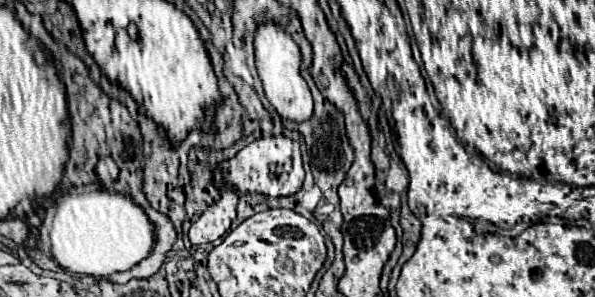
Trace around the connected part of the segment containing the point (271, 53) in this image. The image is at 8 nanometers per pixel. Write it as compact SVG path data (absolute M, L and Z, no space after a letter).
M264 23L258 27L254 37L254 49L256 49L256 69L266 99L272 103L272 107L278 111L280 117L302 123L308 121L312 115L312 95L306 87L306 81L300 77L300 51L298 45L286 35L286 31L276 23Z

